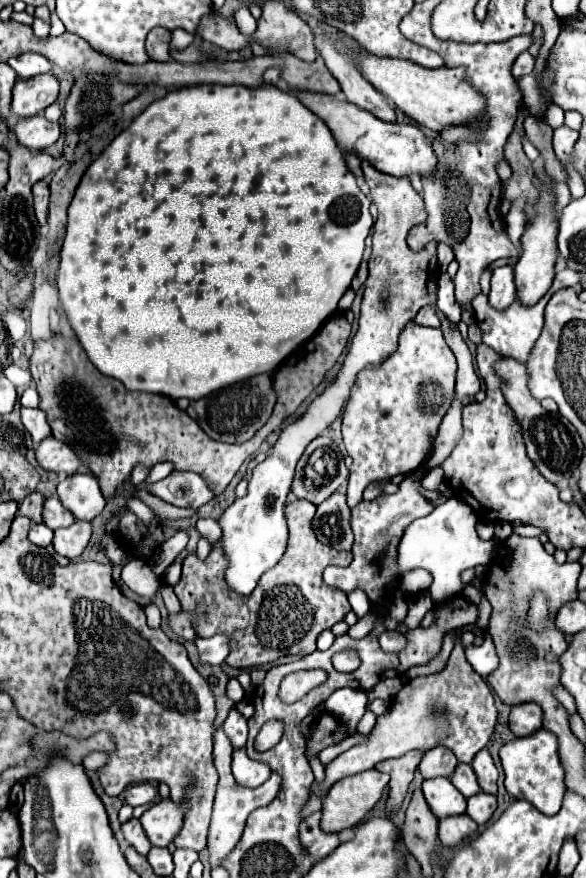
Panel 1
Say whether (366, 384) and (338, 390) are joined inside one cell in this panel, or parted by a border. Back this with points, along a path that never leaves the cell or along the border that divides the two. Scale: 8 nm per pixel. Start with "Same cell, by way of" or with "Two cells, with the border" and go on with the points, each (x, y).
Two cells, with the border (341, 417), (341, 413), (343, 413), (343, 409), (345, 409), (345, 405), (350, 399), (352, 388), (355, 386), (359, 373), (367, 369), (367, 367)

